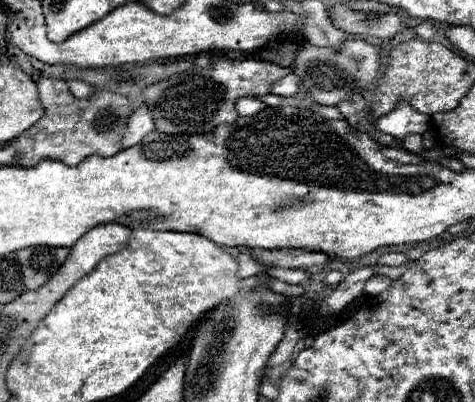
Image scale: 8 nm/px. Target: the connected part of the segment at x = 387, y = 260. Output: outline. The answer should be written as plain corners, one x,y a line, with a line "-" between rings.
389,252
377,260
379,266
403,266
407,264
407,256
403,252

